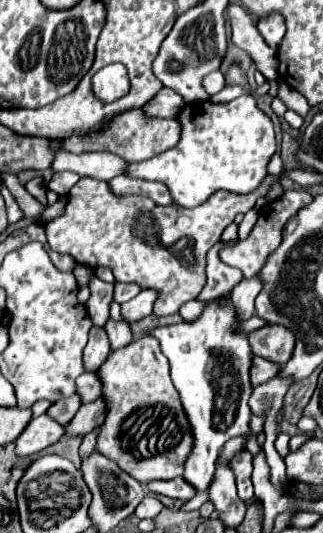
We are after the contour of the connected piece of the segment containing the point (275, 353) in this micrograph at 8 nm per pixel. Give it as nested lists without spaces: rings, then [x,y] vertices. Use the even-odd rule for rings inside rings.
[[[267,324],[251,336],[251,346],[255,350],[255,356],[263,356],[275,364],[285,364],[295,348],[295,334],[279,324]]]

